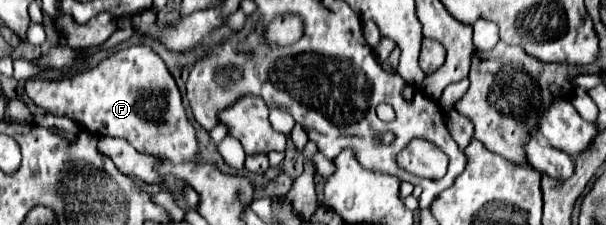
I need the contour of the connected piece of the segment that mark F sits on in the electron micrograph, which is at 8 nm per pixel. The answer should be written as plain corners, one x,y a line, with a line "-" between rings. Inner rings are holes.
146,45
116,51
94,69
80,71
72,77
28,79
26,95
36,107
68,117
96,137
126,139
142,155
184,163
192,161
198,153
196,131
186,117
178,85
164,61

